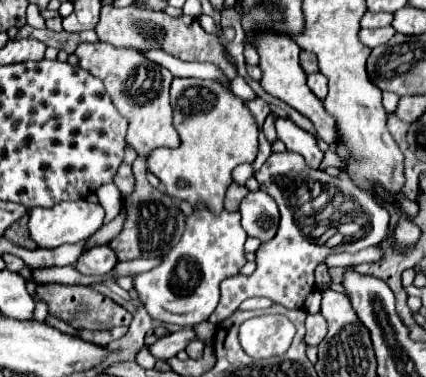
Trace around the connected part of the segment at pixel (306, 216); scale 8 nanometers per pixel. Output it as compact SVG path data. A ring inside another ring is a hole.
M271 153L271 157L263 163L263 167L255 173L261 189L269 193L279 211L281 223L277 235L259 245L255 251L255 271L253 275L235 275L221 283L221 301L209 323L219 325L227 319L237 307L249 297L269 297L271 301L287 307L287 309L303 309L303 303L309 293L315 289L313 271L319 263L325 263L325 257L331 253L357 253L365 247L379 245L387 235L389 213L387 209L371 195L371 191L363 191L355 187L351 179L331 177L325 171L307 167L305 159L297 153ZM355 223L359 231L351 237L343 237L337 247L327 247L327 241L339 231L341 225Z

